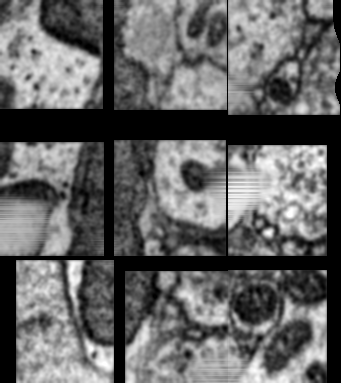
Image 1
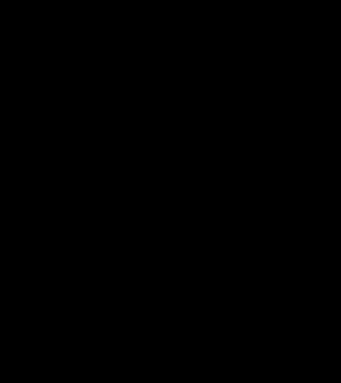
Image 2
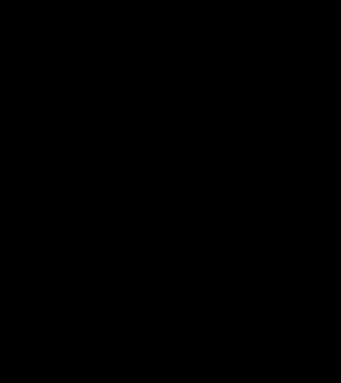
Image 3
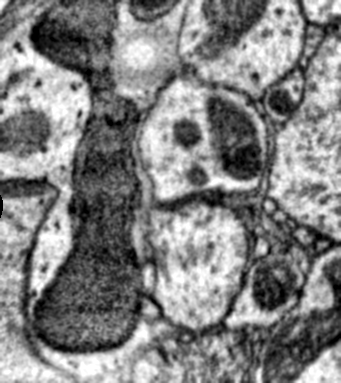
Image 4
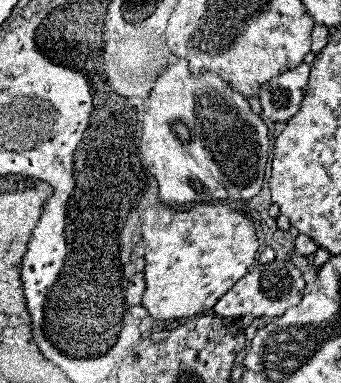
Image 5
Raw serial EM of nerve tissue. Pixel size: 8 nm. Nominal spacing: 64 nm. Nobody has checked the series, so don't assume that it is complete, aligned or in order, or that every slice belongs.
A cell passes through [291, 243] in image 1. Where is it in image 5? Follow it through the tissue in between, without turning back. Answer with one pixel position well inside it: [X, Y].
[303, 246]

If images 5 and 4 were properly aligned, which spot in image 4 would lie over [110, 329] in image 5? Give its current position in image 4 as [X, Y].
[120, 326]

